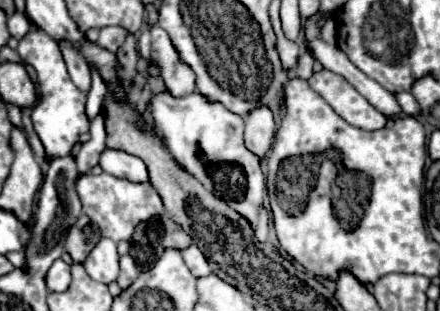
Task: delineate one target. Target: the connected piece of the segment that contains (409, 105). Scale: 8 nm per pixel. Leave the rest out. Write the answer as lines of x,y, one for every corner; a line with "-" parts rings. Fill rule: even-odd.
401,92
401,94
397,94
395,98
397,98
397,102
399,102
403,114
407,114
407,116
415,116
415,114
419,112
419,104
417,104
417,100
413,98
411,92

